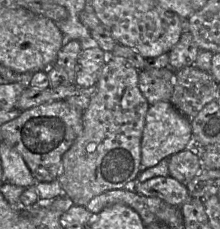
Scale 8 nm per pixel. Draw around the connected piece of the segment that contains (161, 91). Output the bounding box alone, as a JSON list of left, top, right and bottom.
[139,67,175,103]

